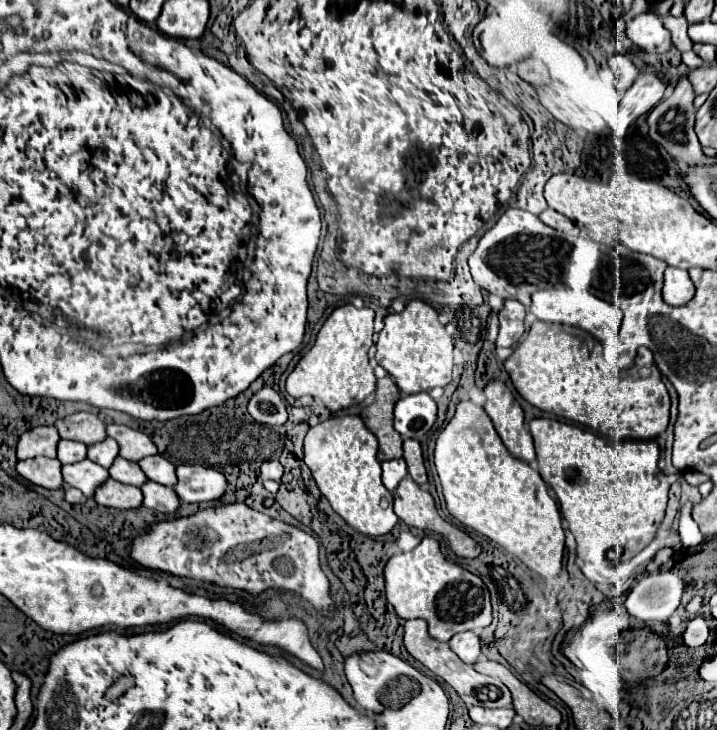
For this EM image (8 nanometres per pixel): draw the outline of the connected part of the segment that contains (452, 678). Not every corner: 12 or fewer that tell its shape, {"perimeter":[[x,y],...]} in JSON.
{"perimeter":[[425,620],[405,624],[407,652],[467,706],[511,706],[509,688],[433,640]]}

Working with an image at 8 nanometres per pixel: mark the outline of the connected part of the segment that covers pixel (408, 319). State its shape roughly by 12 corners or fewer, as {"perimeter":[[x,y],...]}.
{"perimeter":[[423,300],[385,316],[375,360],[403,394],[447,386],[453,340]]}

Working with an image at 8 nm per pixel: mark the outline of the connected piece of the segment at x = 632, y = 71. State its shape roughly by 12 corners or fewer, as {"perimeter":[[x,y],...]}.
{"perimeter":[[613,54],[609,58],[621,94],[639,76],[627,56]]}

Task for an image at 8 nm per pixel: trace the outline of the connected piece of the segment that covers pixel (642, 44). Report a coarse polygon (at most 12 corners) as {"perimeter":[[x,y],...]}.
{"perimeter":[[649,12],[629,20],[627,38],[645,52],[673,46],[669,30]]}

